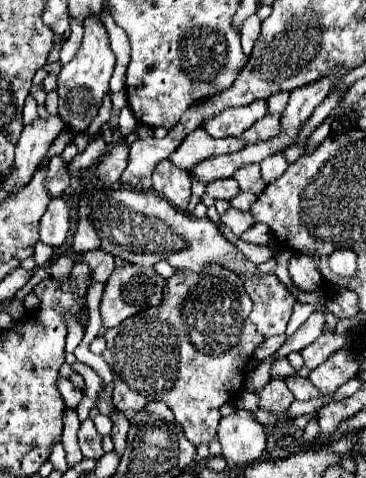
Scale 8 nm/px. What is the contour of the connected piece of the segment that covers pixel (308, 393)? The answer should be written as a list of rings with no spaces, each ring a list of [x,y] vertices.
[[[290,375],[284,379],[288,389],[294,393],[294,397],[298,401],[310,401],[310,399],[328,399],[332,401],[332,395],[318,395],[318,391],[314,391],[314,387],[310,387],[310,381],[298,375]]]

